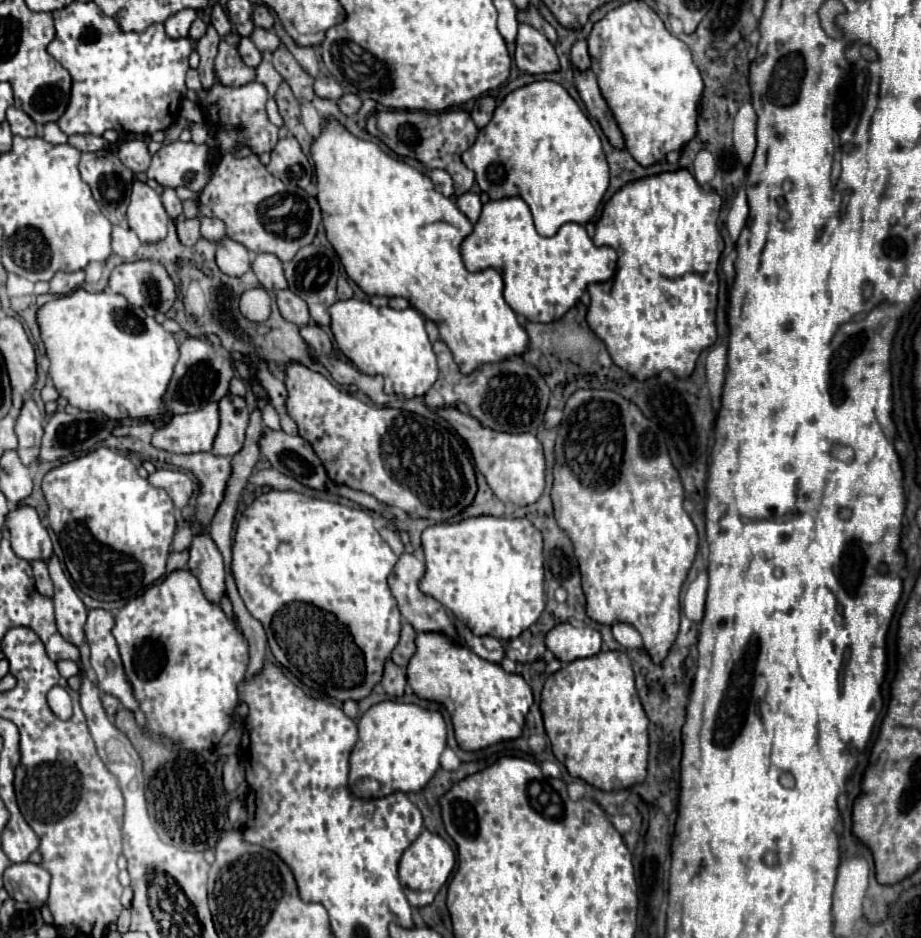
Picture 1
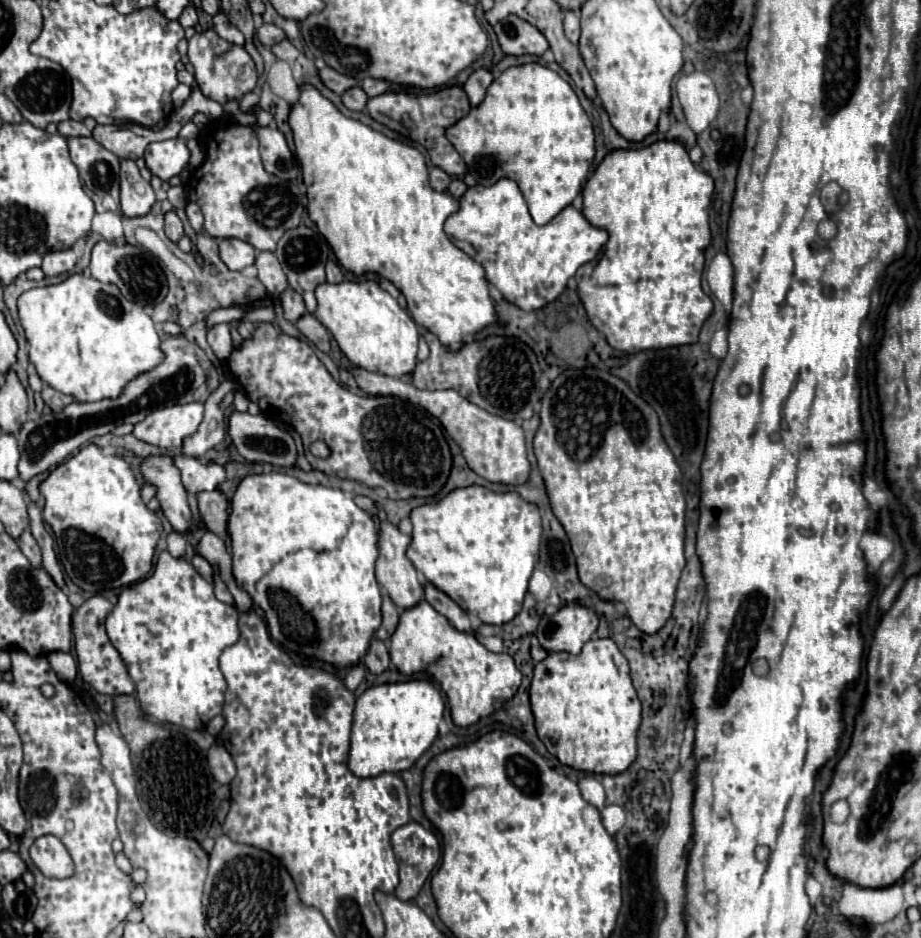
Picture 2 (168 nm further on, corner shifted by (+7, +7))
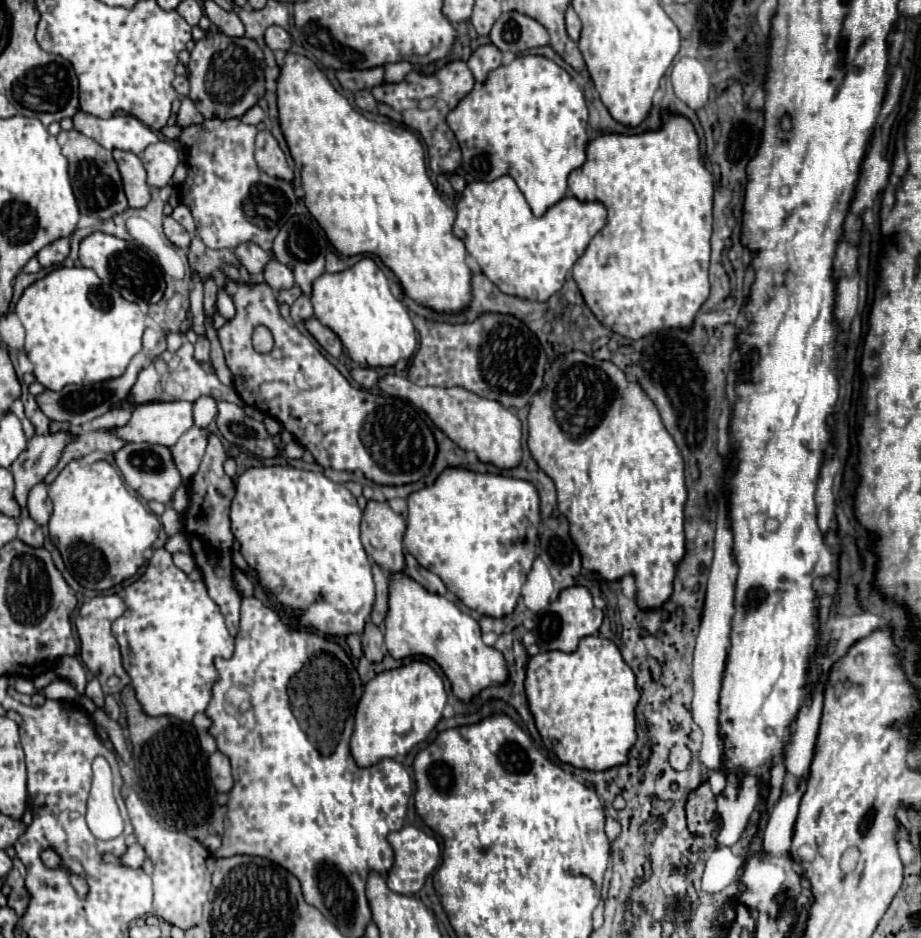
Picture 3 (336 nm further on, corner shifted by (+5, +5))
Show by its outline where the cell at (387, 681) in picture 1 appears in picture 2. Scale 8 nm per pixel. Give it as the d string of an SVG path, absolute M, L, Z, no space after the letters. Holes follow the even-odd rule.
M371 639L369 649L367 649L365 657L363 657L363 663L365 663L365 667L367 667L371 673L375 673L375 675L379 675L379 673L383 673L385 669L389 669L387 643L381 641L381 639Z

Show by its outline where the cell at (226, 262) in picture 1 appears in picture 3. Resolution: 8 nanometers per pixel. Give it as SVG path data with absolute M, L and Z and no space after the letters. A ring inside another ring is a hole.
M247 241L247 243L241 243L237 249L235 249L235 257L239 259L239 263L249 271L249 273L261 273L263 267L267 265L267 261L271 259L269 253L265 253L259 245Z

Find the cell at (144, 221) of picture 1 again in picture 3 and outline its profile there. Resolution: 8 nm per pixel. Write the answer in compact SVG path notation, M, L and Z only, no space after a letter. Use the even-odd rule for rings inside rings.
M115 151L113 157L123 177L123 189L125 189L129 207L133 209L145 207L151 201L151 191L147 185L147 173L145 173L143 161L129 151Z

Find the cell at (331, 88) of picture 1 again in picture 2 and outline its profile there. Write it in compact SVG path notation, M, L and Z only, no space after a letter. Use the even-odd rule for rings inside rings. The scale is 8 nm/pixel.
M325 67L325 69L321 69L319 73L321 73L321 81L323 81L331 91L335 91L337 95L341 95L341 93L345 93L347 89L359 85L357 79L347 77L347 75L341 75L341 73L337 73L335 69L331 69L331 67Z

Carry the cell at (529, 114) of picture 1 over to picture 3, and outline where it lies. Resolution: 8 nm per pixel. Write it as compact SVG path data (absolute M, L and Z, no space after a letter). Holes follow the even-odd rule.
M521 55L521 57L515 57L509 65L501 65L497 67L495 71L491 71L491 75L487 77L485 83L475 83L473 91L447 115L447 125L451 127L451 131L455 133L459 145L461 145L461 151L463 151L463 169L477 181L495 181L497 177L503 177L503 175L511 175L521 193L525 195L531 211L535 217L543 217L545 211L549 207L553 207L555 203L559 203L565 195L567 195L567 177L571 171L579 169L583 163L585 163L585 151L587 151L587 143L589 143L589 113L587 113L587 105L585 105L585 97L583 97L583 91L579 89L579 85L571 79L571 75L561 69L557 63L541 57L541 55Z

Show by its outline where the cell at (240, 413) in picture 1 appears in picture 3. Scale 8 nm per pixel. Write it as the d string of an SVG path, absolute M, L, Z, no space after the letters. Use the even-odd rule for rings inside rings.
M193 427L191 431L183 433L181 439L171 447L171 455L185 483L189 483L189 479L199 469L199 463L205 455L209 435L211 433L207 427Z

